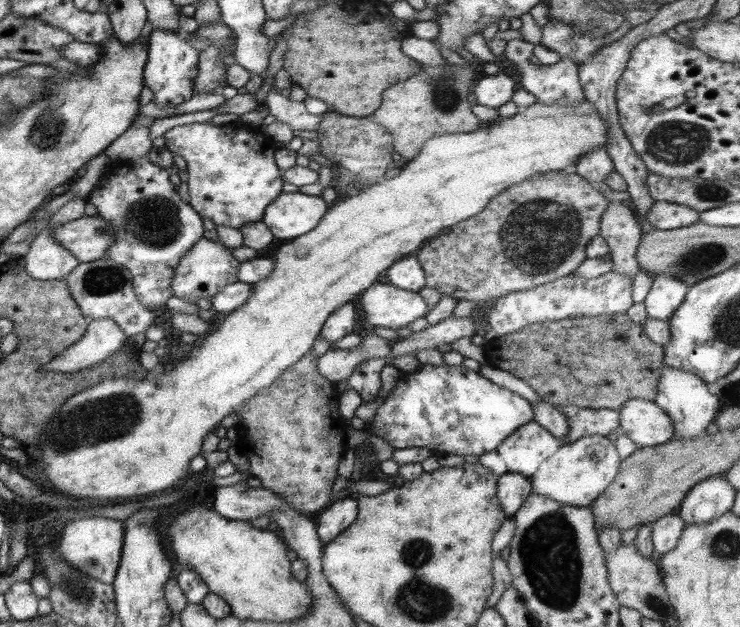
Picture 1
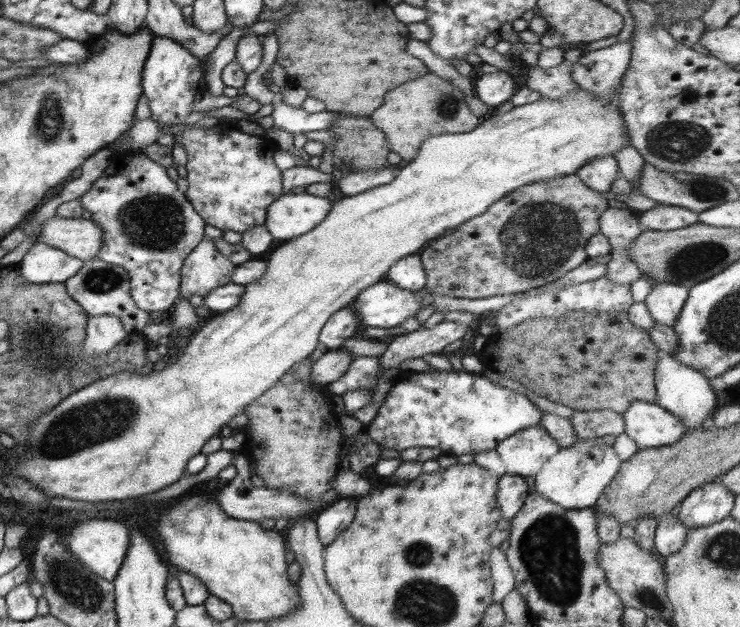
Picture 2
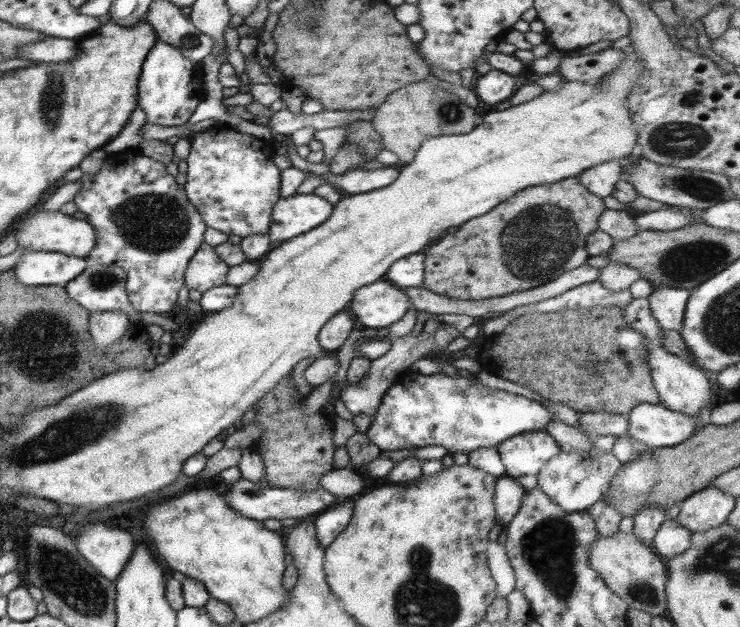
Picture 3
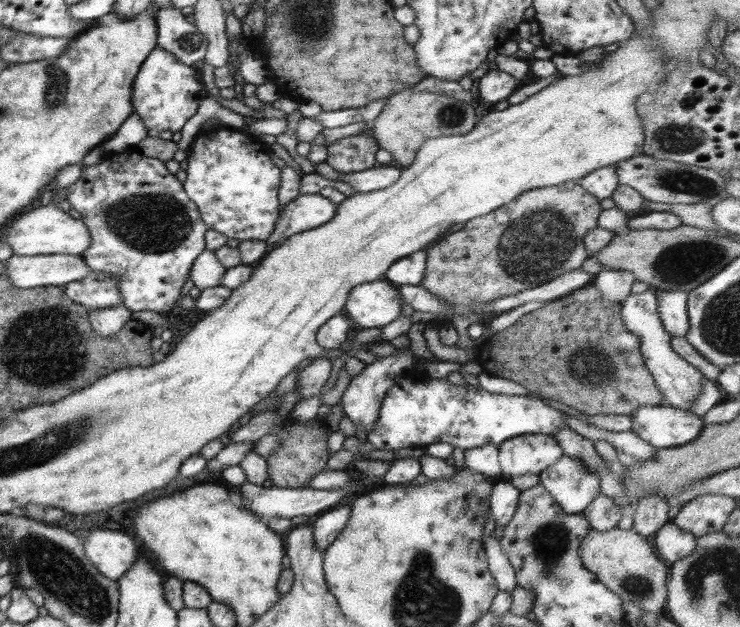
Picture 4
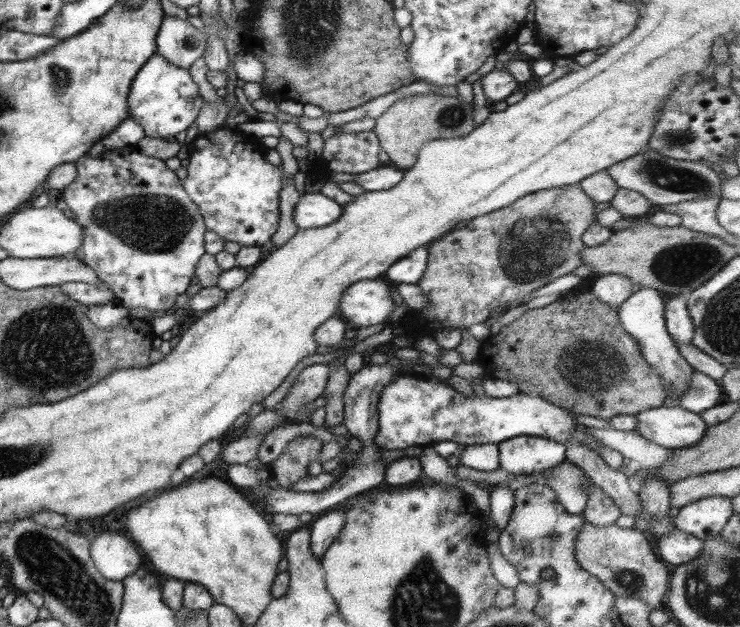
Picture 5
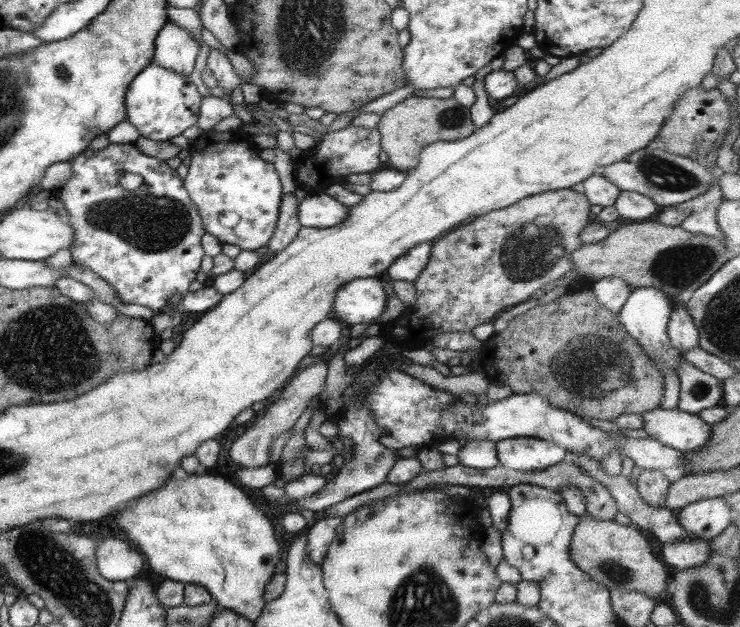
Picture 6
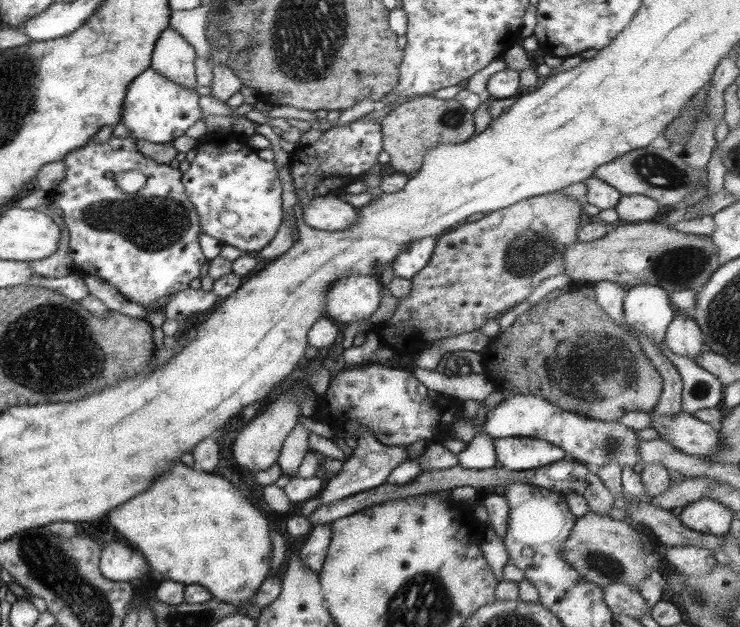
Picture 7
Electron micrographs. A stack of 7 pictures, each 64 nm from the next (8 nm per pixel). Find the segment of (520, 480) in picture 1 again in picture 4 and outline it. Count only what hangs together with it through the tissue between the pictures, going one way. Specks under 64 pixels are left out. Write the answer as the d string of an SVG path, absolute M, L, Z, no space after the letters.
M510 480L494 483L488 503L495 524L505 526L511 520L518 505L519 495L520 490L513 487Z

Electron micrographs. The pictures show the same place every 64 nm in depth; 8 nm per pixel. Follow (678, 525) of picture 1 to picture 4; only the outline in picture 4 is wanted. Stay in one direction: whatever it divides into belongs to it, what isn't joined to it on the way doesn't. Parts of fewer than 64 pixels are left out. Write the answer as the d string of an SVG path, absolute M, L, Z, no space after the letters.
M671 520L654 534L655 548L669 562L675 562L687 556L695 546L695 537L687 531L681 531Z

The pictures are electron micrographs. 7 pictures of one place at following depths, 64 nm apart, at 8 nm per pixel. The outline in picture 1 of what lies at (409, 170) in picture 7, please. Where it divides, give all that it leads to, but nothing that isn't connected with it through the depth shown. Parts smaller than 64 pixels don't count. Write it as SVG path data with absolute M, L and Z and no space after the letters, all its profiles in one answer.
M443 58L440 67L423 63L418 66L419 70L414 75L383 90L379 108L368 116L370 122L383 126L389 132L393 151L401 156L402 163L414 159L423 143L432 137L471 133L481 126L468 91L481 77L477 63L456 67Z

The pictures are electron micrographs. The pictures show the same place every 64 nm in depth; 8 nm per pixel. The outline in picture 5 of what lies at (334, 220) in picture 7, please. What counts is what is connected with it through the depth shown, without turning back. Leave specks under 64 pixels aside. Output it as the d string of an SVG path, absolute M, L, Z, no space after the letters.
M320 192L302 193L293 206L291 218L297 230L314 229L330 225L339 218L342 210L342 206Z

